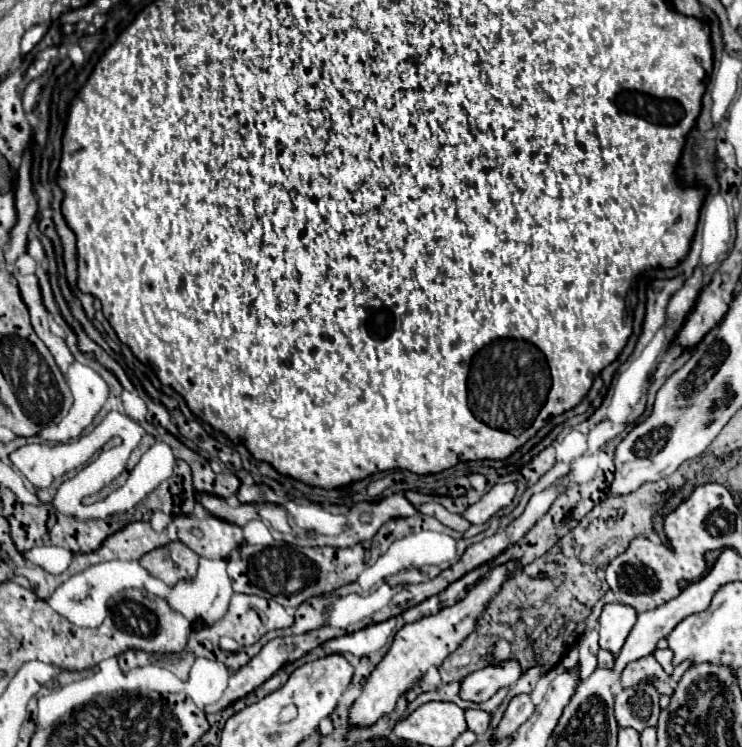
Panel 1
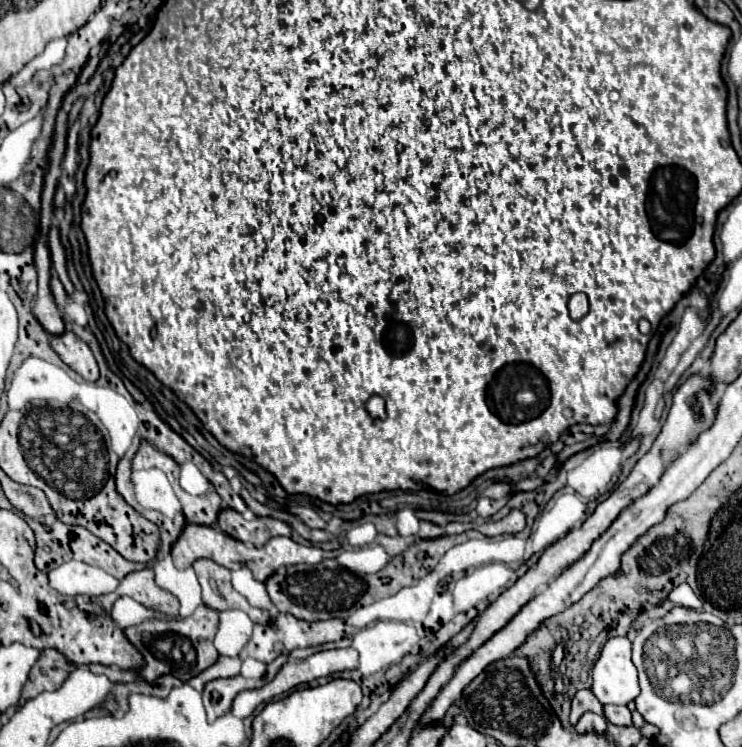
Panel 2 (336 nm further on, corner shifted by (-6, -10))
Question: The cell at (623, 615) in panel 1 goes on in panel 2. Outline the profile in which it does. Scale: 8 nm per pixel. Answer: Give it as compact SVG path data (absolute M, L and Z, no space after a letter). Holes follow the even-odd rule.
M616 636L606 642L592 668L592 692L602 704L628 704L640 694L638 672L632 662L632 642Z

